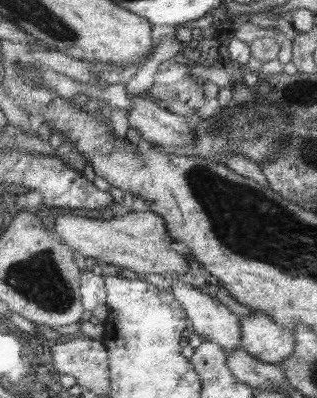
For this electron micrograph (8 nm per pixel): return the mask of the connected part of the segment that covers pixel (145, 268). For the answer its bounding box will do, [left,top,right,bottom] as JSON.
[53,211,186,277]

